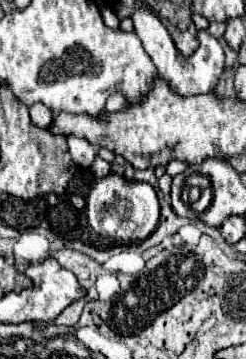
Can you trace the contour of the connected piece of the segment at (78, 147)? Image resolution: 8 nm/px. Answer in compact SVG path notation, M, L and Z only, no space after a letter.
M67 136L67 144L69 144L69 152L75 164L79 164L81 168L89 168L97 154L97 148L93 144L87 144L87 140L81 140L75 136Z

